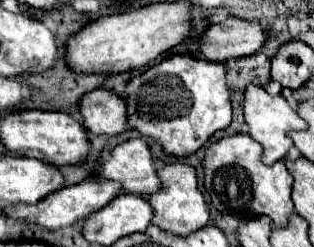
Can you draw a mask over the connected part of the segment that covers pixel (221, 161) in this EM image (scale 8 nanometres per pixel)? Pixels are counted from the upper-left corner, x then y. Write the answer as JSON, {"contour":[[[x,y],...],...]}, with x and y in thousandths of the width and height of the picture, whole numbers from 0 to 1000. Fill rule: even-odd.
{"contour":[[[723,547],[710,563],[697,563],[691,579],[666,587],[653,611],[653,652],[646,652],[646,757],[666,781],[666,806],[678,822],[678,838],[710,862],[710,870],[742,870],[761,895],[793,895],[799,879],[818,870],[850,870],[869,895],[869,919],[908,919],[920,895],[920,870],[939,854],[933,814],[927,814],[927,749],[933,749],[933,717],[920,709],[914,676],[901,652],[882,652],[869,668],[838,668],[831,644],[831,587],[799,563],[793,547]]]}

